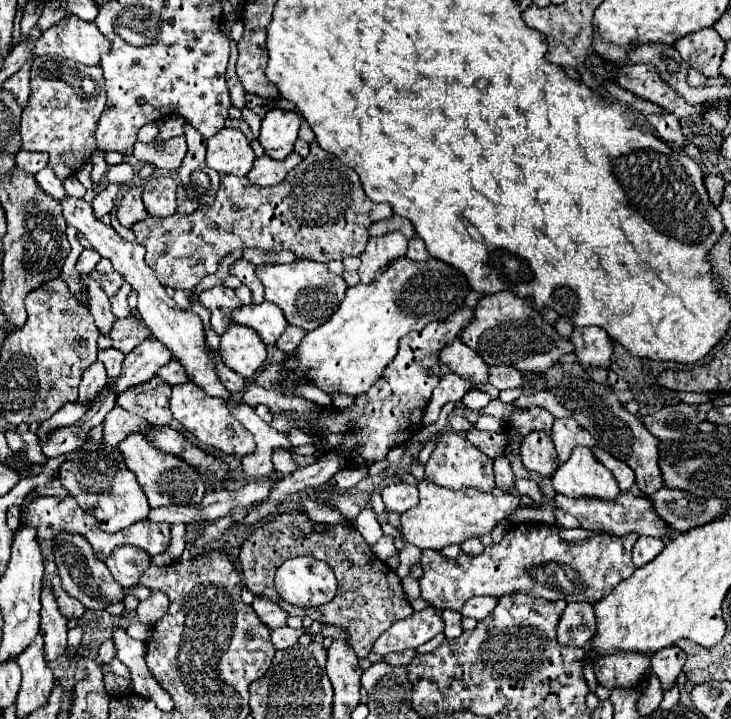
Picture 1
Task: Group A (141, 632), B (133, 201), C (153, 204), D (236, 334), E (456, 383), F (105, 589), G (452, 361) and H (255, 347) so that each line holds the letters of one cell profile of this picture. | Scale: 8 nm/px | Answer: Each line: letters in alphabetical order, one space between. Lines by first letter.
A
B
C
D H
E
F
G

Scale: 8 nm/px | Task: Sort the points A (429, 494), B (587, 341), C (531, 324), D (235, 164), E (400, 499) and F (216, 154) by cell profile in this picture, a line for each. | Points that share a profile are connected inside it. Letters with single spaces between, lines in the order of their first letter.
A
B
C
D F
E

